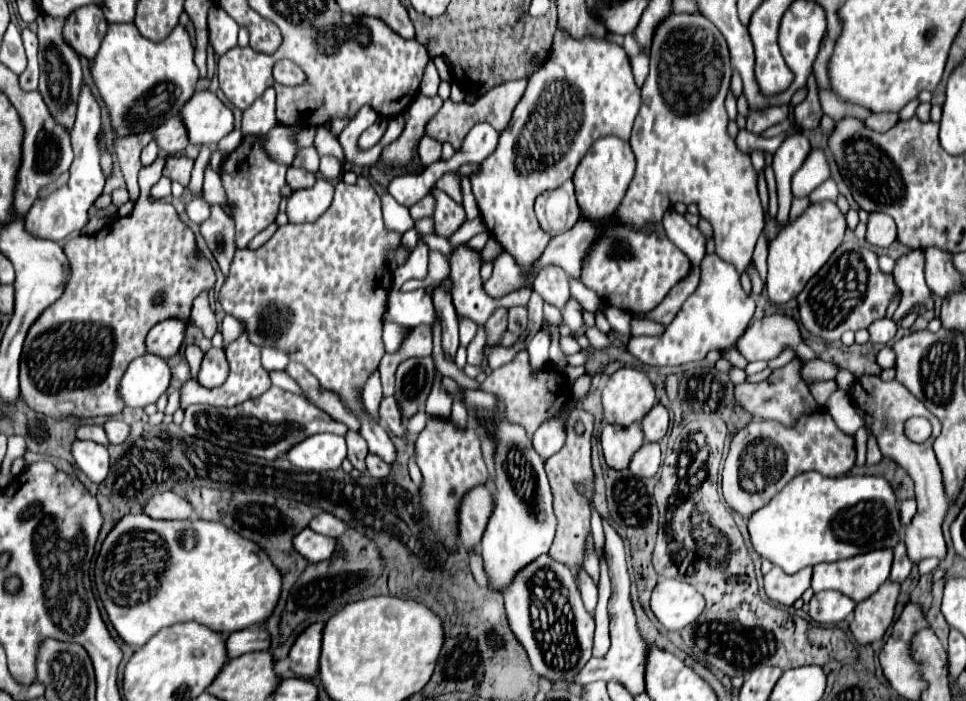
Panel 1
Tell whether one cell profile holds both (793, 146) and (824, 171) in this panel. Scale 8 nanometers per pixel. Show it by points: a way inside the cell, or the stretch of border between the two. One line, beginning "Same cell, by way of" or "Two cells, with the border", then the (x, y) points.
Two cells, with the border (793, 197), (793, 193), (791, 191), (792, 177), (803, 165), (804, 161), (806, 160), (811, 151), (811, 148)

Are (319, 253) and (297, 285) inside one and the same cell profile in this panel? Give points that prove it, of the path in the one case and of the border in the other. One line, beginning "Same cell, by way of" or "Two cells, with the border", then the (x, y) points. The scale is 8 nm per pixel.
Same cell, by way of (311, 269)

